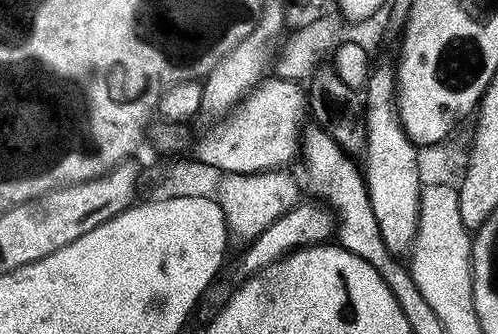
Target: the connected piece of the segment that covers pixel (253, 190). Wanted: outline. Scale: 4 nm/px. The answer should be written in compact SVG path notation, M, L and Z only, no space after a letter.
M264 170L262 174L225 174L218 184L215 197L223 208L225 222L234 239L242 238L248 244L263 232L279 216L283 216L293 206L298 205L297 186L281 170Z

